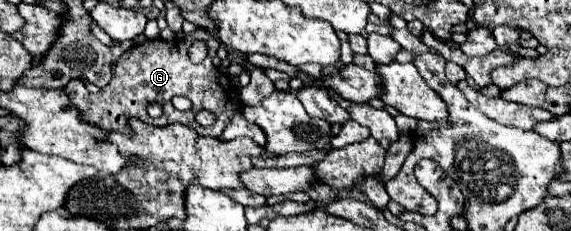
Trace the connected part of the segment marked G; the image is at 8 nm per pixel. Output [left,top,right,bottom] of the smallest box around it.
[64,29,242,137]

